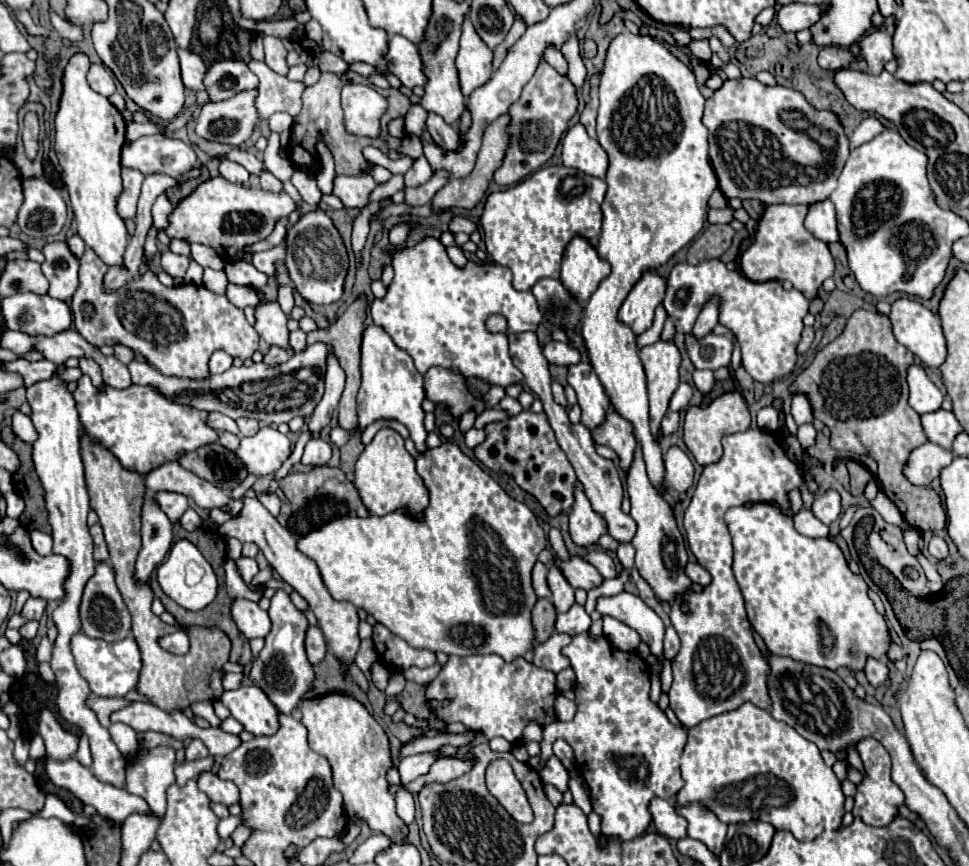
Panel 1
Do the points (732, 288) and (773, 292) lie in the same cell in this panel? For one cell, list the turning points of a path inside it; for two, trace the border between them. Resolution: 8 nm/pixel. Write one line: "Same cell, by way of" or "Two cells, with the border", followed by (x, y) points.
Same cell, by way of (751, 296)

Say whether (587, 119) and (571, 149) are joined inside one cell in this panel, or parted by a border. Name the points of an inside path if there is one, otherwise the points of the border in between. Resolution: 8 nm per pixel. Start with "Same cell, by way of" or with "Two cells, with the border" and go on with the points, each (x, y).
Two cells, with the border (579, 123), (582, 124), (582, 126), (584, 126), (590, 138), (597, 139)

